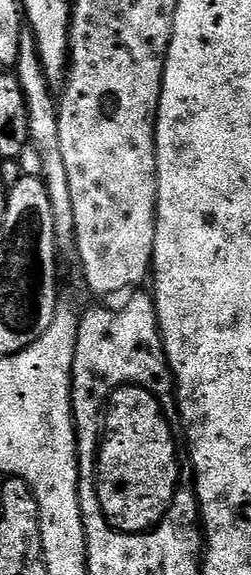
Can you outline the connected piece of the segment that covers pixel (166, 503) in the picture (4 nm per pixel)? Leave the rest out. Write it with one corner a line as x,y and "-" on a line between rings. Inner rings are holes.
139,385
119,386
106,402
107,426
103,429
103,446
97,449
97,484
103,513
119,533
154,529
176,504
179,453
166,416
155,396

